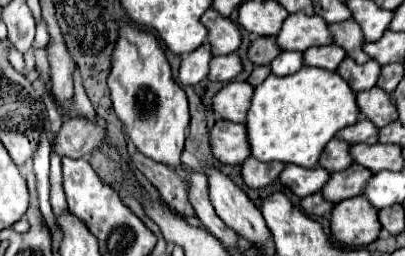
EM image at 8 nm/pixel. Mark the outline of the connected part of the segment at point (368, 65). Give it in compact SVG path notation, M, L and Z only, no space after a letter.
M345 58L337 68L337 74L349 84L349 88L353 92L373 88L379 72L381 72L381 66L375 60L369 60L365 64L357 64L351 58Z

